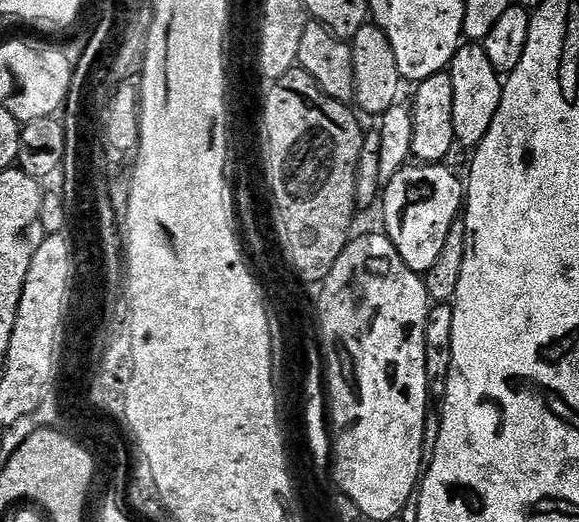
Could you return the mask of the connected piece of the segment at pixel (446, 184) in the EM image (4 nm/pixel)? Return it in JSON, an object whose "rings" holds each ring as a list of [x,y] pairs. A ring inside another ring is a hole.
{"rings":[[[410,162],[391,182],[383,185],[379,209],[385,215],[384,235],[399,250],[399,258],[407,262],[412,272],[424,274],[435,266],[443,251],[443,242],[451,234],[451,226],[463,212],[466,185],[444,163]]]}

